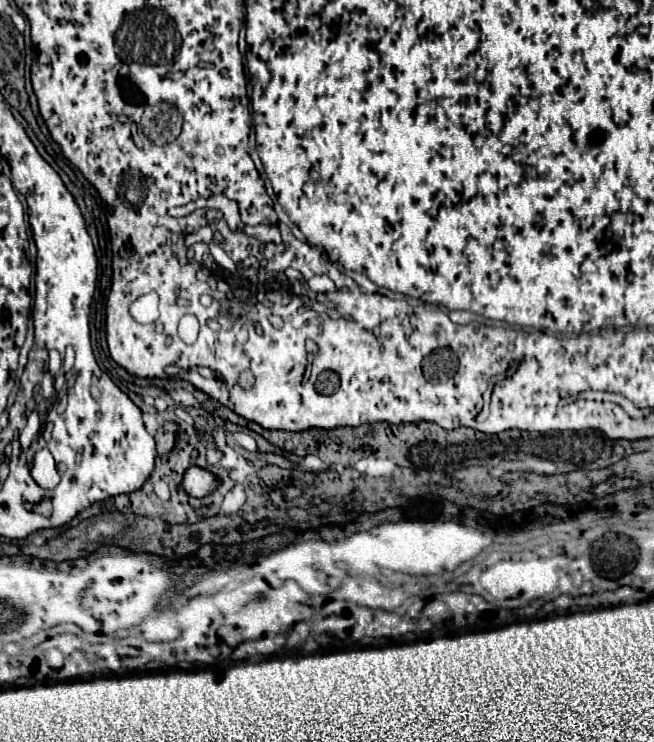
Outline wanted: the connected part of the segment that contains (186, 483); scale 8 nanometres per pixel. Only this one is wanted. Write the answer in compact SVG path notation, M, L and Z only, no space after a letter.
M191 466L191 468L187 468L181 485L189 496L203 498L219 486L219 478L217 478L217 474L205 470L201 466Z

